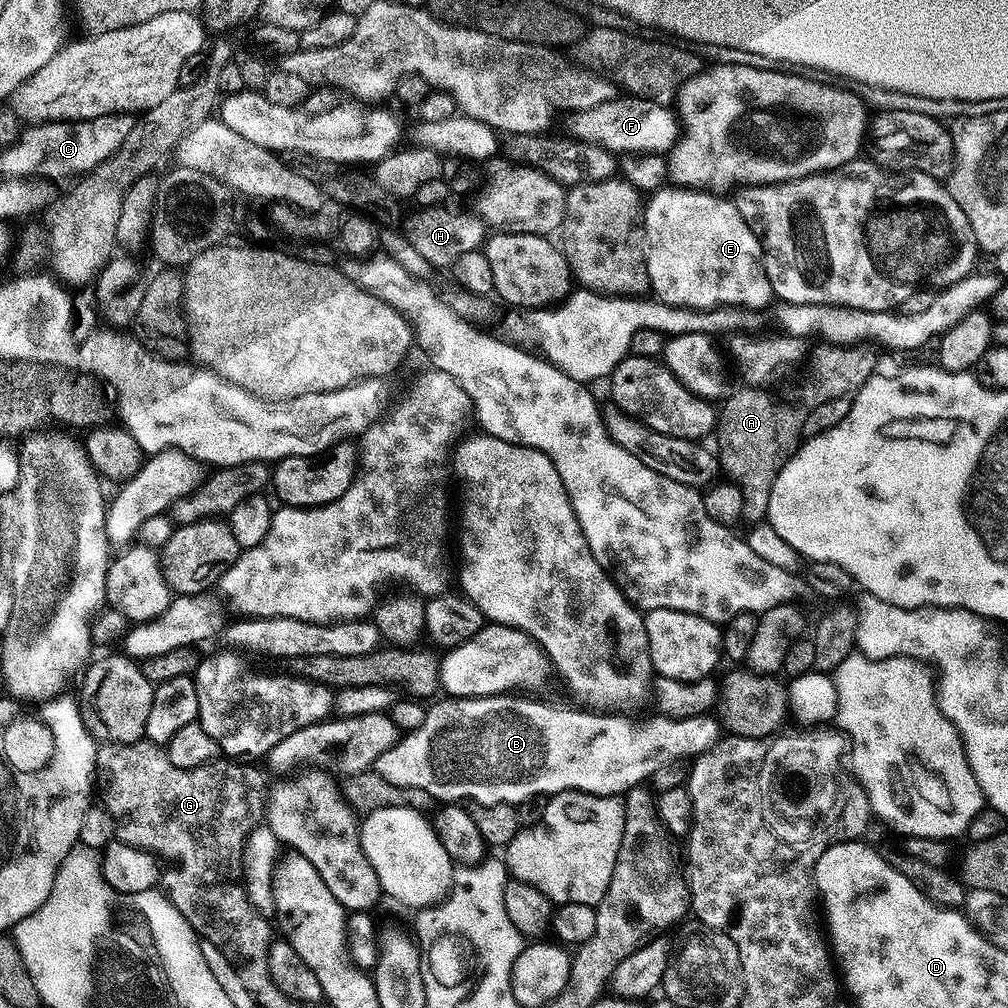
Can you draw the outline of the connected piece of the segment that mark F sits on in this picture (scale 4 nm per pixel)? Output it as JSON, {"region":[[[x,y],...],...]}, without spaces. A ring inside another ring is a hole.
{"region":[[[620,94],[586,112],[571,117],[571,135],[581,140],[590,140],[611,149],[617,154],[633,152],[667,153],[678,139],[678,120],[671,107],[647,100],[645,96]],[[677,124],[677,128],[676,128]]]}

